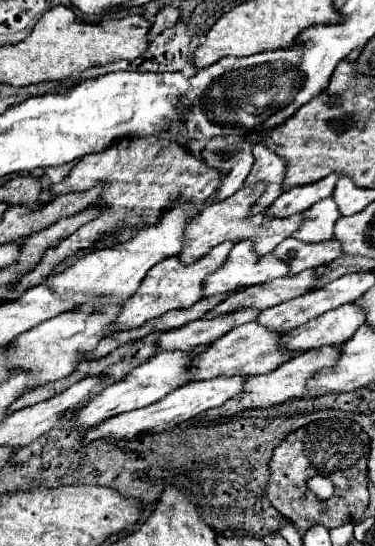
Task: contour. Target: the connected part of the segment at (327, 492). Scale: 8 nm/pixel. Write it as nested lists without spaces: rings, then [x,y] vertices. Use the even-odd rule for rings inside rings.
[[[319,475],[307,479],[307,487],[309,487],[309,489],[315,493],[315,497],[319,497],[319,499],[329,499],[329,497],[333,495],[333,491],[335,491],[333,483],[331,483],[329,479],[325,479],[325,477],[319,477]]]

